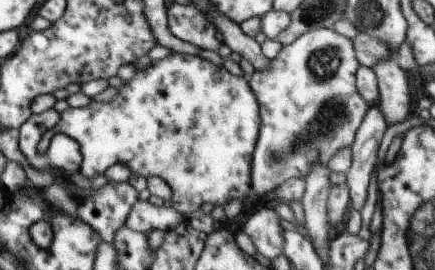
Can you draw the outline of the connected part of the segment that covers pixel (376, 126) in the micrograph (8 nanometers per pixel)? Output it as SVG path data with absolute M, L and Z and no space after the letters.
M369 105L351 145L352 164L346 173L351 209L359 211L365 205L371 173L378 163L379 143L387 127L388 123L379 107Z

